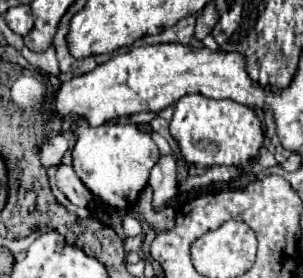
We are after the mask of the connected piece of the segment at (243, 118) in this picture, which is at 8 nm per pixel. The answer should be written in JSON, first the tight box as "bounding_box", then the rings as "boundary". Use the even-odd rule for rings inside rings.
{"bounding_box":[170,94,262,170],"boundary":[[[186,94],[174,104],[174,116],[170,120],[170,134],[176,138],[184,160],[190,166],[240,166],[250,170],[250,162],[256,160],[262,148],[262,124],[252,108],[234,100],[214,100],[202,94]]]}

